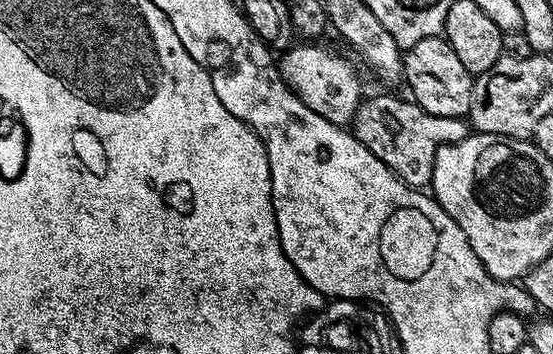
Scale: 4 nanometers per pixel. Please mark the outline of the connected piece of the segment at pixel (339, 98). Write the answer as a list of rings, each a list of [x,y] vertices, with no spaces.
[[[296,44],[285,49],[281,53],[284,55],[278,58],[280,75],[290,92],[294,92],[310,112],[318,112],[318,116],[330,120],[330,124],[347,127],[356,117],[356,109],[362,101],[360,78],[342,55],[320,45],[324,44]]]

